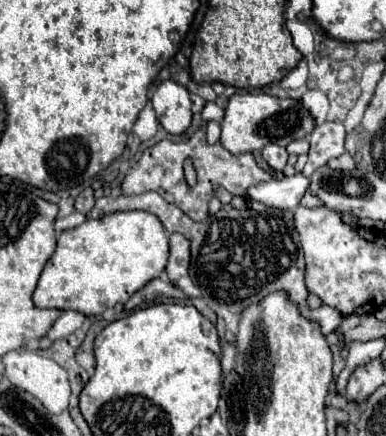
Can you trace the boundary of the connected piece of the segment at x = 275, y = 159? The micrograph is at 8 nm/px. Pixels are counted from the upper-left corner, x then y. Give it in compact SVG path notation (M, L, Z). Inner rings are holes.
M270 143L270 145L264 145L260 153L262 153L262 157L266 159L266 163L268 163L274 171L284 171L286 161L288 161L288 153L286 153L284 147Z

